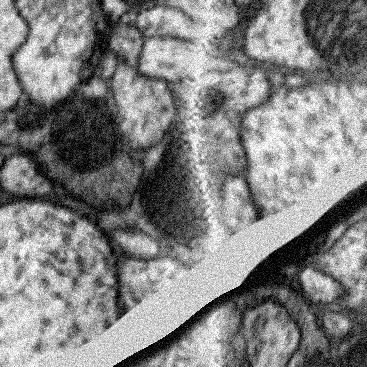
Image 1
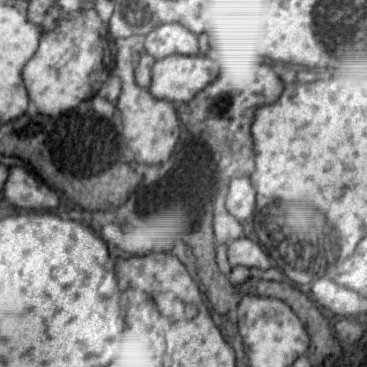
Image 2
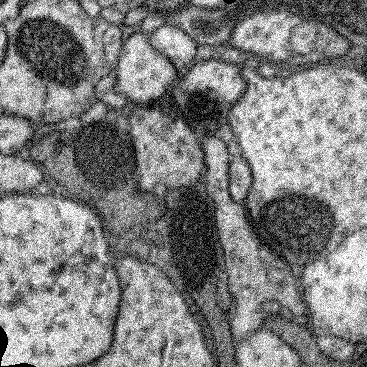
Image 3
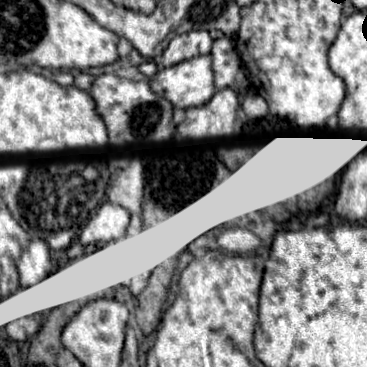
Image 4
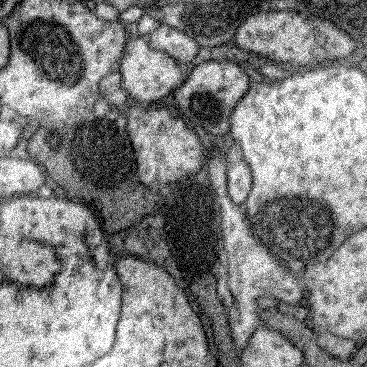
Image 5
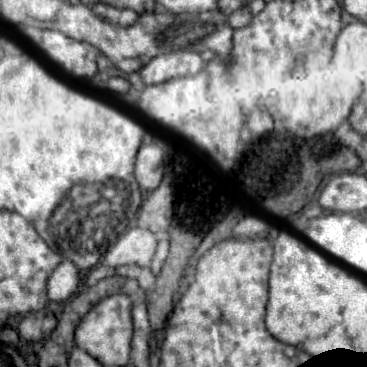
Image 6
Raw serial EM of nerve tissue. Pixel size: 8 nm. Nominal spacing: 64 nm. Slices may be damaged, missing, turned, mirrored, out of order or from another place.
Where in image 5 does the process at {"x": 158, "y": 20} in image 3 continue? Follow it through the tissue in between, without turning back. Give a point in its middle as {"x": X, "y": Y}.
{"x": 147, "y": 24}

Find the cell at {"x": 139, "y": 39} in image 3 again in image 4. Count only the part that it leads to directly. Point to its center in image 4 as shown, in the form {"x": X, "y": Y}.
{"x": 188, "y": 83}

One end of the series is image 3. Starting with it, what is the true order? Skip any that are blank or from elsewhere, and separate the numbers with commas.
3, 5, 6, 4, 1, 2

